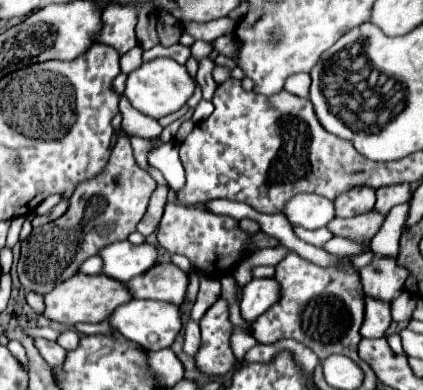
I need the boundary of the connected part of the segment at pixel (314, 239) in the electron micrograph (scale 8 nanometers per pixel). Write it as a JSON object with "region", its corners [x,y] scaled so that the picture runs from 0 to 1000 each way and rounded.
{"region":[[[695,582],[695,587],[700,587],[700,608],[709,608],[714,618],[723,618],[733,628],[747,628],[747,633],[766,633],[766,623],[775,613],[785,613],[785,592],[775,592],[775,582],[742,587],[742,592],[728,592],[719,582]]]}

